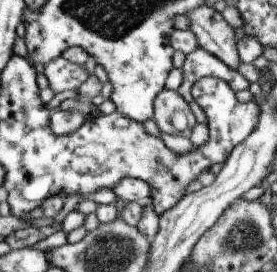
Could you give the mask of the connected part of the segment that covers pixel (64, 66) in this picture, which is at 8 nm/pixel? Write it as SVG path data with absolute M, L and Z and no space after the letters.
M62 56L47 63L44 69L49 87L55 94L65 91L76 92L89 77L83 65L71 63Z

